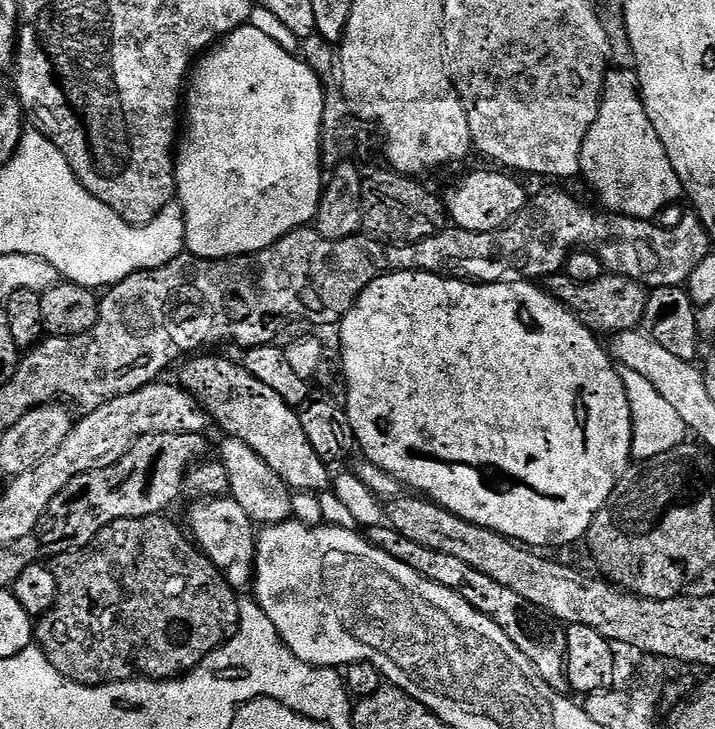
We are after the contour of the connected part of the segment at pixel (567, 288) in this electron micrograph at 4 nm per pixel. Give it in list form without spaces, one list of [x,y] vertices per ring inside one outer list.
[[[557,274],[547,277],[546,291],[569,312],[580,317],[582,323],[597,334],[631,332],[640,323],[643,315],[646,292],[641,285],[625,276],[601,274],[590,282],[574,282],[570,277]]]

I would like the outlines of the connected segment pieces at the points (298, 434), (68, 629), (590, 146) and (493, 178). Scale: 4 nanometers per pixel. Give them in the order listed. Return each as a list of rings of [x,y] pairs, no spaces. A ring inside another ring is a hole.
[[[204,355],[189,359],[192,361],[181,370],[178,380],[189,395],[196,397],[197,404],[208,413],[215,427],[217,424],[231,439],[246,442],[246,446],[250,446],[250,450],[254,450],[254,454],[258,454],[258,458],[262,458],[262,462],[266,462],[266,466],[270,466],[270,470],[274,470],[274,474],[278,474],[278,478],[282,478],[289,489],[297,493],[320,492],[324,487],[327,489],[330,484],[329,465],[314,452],[309,439],[306,438],[299,411],[283,401],[274,390],[252,377],[239,363],[231,364],[220,356]]]
[[[157,514],[154,516],[139,516],[138,518],[126,518],[125,520],[114,520],[109,524],[105,524],[101,528],[99,534],[93,538],[89,544],[83,546],[77,546],[71,550],[61,551],[59,554],[53,555],[50,560],[50,569],[54,576],[54,582],[56,583],[56,600],[52,603],[52,608],[48,612],[45,612],[43,616],[39,617],[34,624],[34,640],[38,645],[41,652],[43,652],[45,658],[50,662],[50,666],[54,666],[54,670],[58,670],[58,674],[62,674],[68,680],[72,680],[75,684],[112,684],[115,680],[134,680],[137,678],[143,678],[146,680],[175,680],[177,676],[184,675],[185,672],[196,668],[202,662],[202,658],[206,658],[213,650],[220,647],[238,627],[238,621],[240,619],[240,605],[238,603],[237,593],[232,589],[227,582],[225,582],[220,571],[212,565],[212,563],[204,557],[204,553],[196,547],[195,543],[186,535],[185,529],[180,528],[172,520],[167,520],[167,515]]]
[[[612,72],[604,80],[604,101],[596,112],[596,121],[588,128],[584,140],[579,141],[580,159],[578,172],[588,179],[588,184],[600,195],[600,200],[605,204],[605,209],[622,216],[634,216],[638,220],[647,220],[655,217],[655,212],[663,210],[667,204],[672,204],[676,199],[681,199],[682,189],[680,180],[668,161],[668,155],[660,145],[648,115],[644,113],[644,103],[640,101],[638,89],[633,77],[624,72]]]
[[[504,170],[492,171],[496,172],[468,172],[442,193],[447,219],[455,227],[471,232],[493,232],[513,220],[527,204],[529,193],[524,192],[515,175]]]

